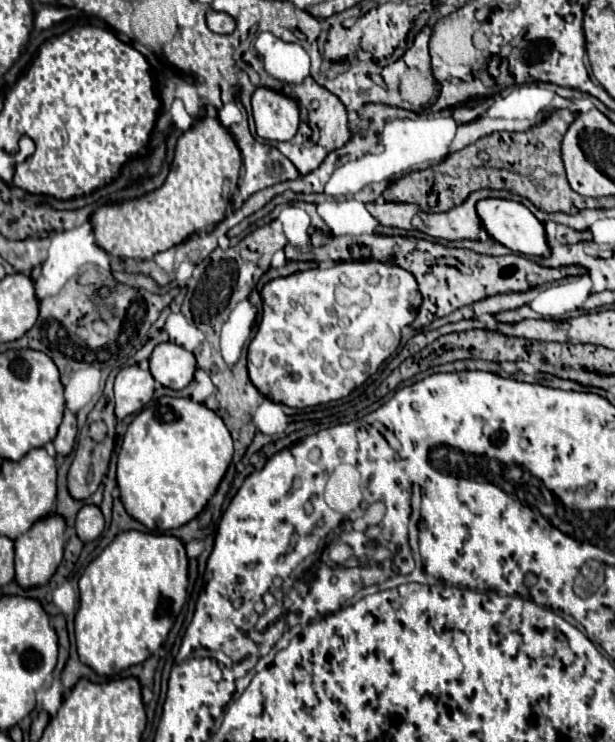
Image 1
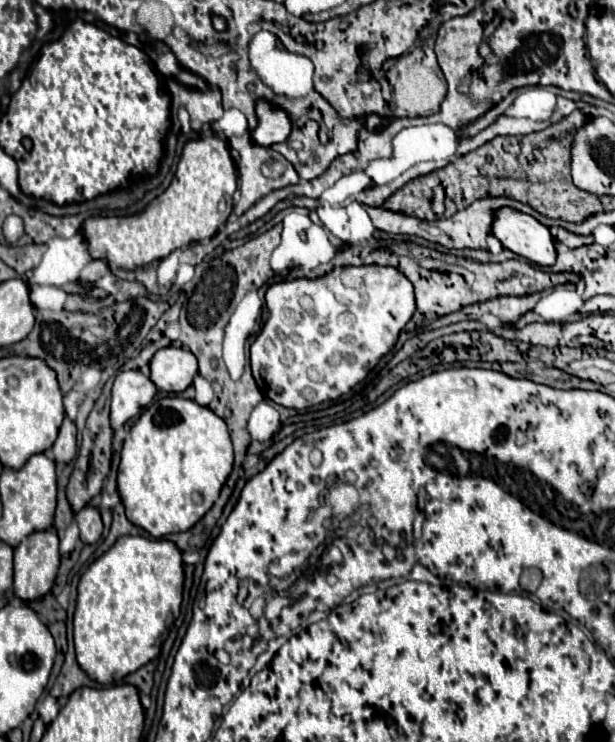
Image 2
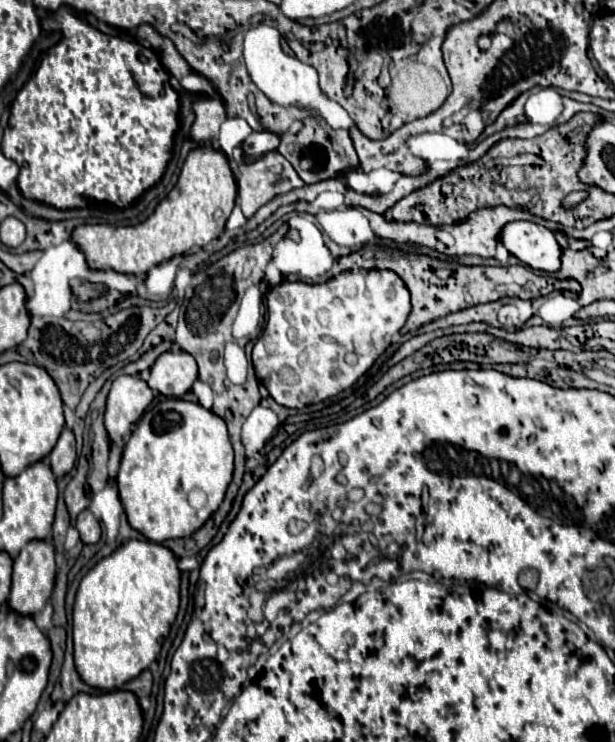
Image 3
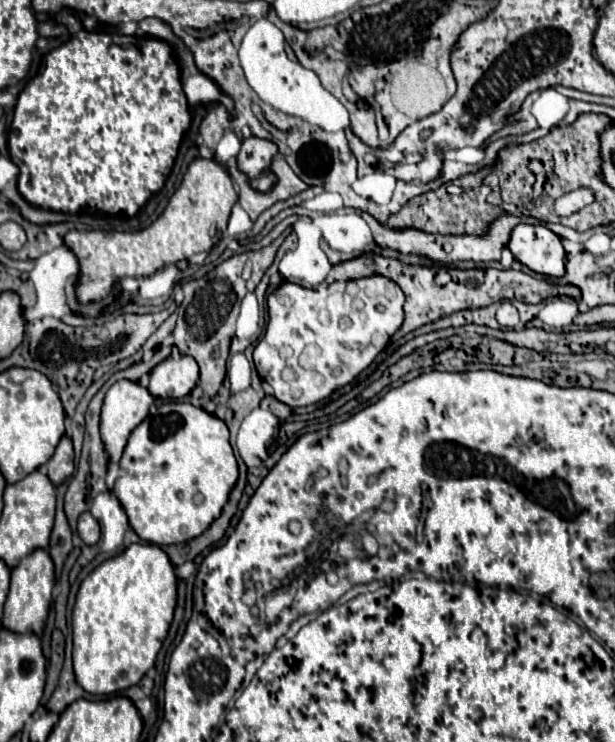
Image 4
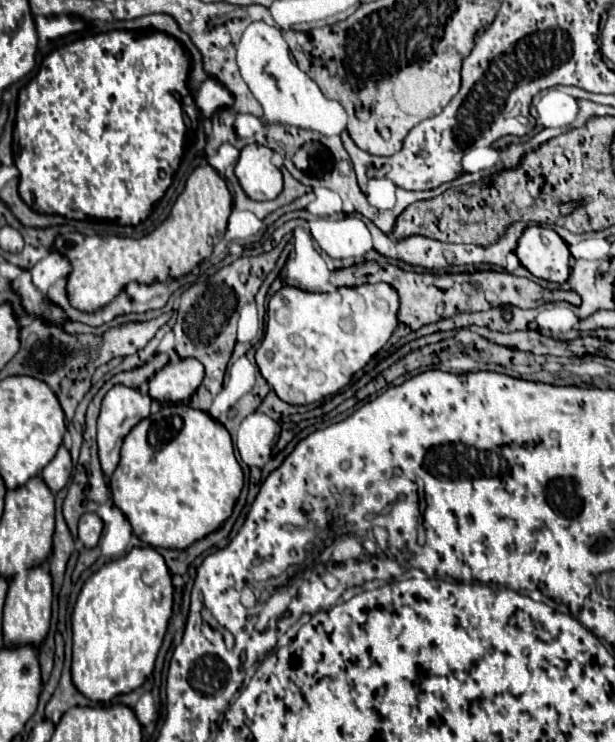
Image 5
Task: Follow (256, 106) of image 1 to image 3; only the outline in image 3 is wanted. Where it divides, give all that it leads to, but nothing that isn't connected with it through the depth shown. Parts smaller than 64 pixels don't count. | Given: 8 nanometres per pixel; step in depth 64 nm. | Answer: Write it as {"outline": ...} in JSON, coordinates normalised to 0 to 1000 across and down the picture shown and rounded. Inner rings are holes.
{"outline":[[[410,178],[397,189],[397,205],[403,210],[426,210],[429,205],[452,199],[452,183],[446,178]]]}

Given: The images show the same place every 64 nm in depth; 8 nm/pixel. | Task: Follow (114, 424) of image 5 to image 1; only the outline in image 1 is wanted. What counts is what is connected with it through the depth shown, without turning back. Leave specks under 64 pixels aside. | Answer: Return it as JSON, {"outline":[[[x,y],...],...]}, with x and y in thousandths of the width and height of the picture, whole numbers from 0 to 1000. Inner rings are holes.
{"outline":[[[208,493],[192,501],[185,515],[189,534],[189,563],[205,563],[208,558],[228,555],[250,534],[254,515],[241,496]]]}

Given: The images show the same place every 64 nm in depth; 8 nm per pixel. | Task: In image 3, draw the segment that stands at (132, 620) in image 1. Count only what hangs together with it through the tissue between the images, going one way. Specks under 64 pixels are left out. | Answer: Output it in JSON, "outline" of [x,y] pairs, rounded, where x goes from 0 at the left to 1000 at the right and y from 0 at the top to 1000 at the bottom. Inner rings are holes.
{"outline":[[[205,728],[179,749],[166,752],[133,779],[120,814],[120,895],[133,916],[153,927],[189,930],[224,911],[257,884],[293,811],[293,765],[286,747],[267,733],[244,728]]]}

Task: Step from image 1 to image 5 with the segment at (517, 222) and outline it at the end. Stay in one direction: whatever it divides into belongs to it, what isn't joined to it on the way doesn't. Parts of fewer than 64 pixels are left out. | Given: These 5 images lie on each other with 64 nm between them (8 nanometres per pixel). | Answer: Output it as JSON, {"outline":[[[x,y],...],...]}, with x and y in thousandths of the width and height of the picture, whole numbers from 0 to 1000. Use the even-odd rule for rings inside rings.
{"outline":[[[875,302],[852,307],[836,342],[842,345],[846,356],[875,375],[898,380],[924,377],[927,340],[920,326],[898,307]]]}

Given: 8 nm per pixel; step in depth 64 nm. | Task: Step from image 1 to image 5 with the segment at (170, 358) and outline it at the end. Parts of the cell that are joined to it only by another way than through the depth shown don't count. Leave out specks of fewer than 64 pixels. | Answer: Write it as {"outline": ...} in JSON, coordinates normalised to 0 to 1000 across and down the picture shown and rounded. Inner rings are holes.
{"outline":[[[296,482],[293,488],[273,488],[244,509],[244,534],[260,542],[306,539],[325,520],[332,496],[315,482]]]}

